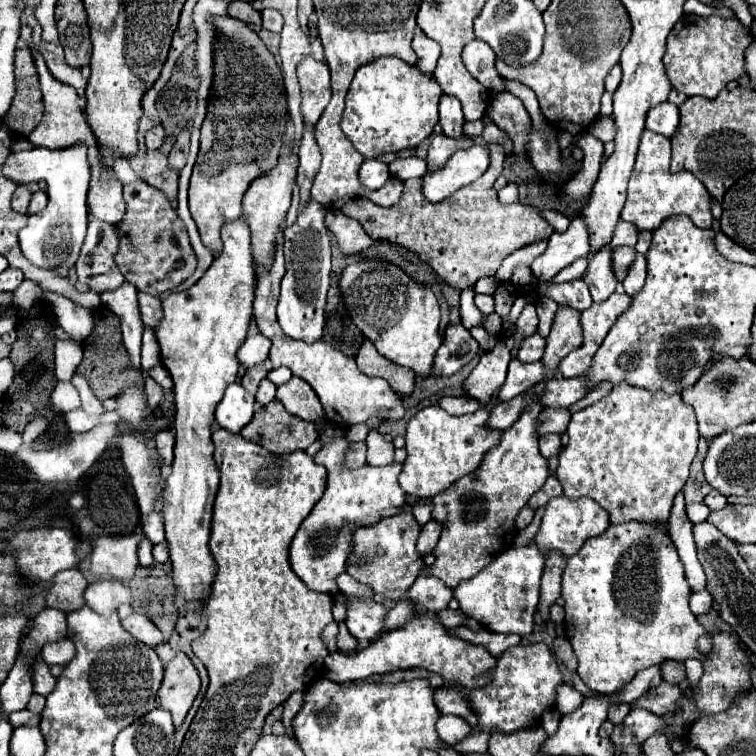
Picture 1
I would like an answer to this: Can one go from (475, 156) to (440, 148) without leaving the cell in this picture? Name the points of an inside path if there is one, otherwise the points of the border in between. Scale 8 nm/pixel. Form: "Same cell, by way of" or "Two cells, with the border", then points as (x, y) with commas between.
Two cells, with the border (427, 173), (436, 172), (437, 170), (443, 169), (443, 166), (445, 166), (447, 160), (449, 160), (449, 158), (452, 158), (454, 151), (460, 150)

